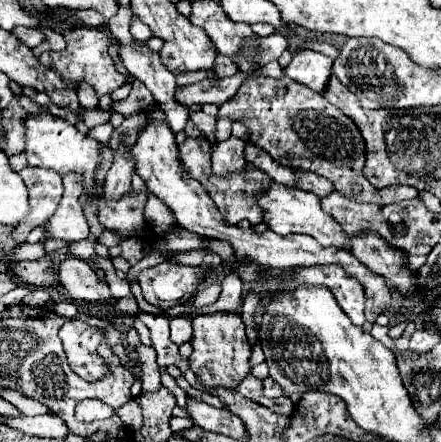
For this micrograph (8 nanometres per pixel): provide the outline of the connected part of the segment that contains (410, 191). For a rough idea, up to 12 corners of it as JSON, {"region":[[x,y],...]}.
{"region":[[251,78],[217,118],[241,122],[275,162],[317,172],[355,202],[373,188],[365,140],[315,90]]}

